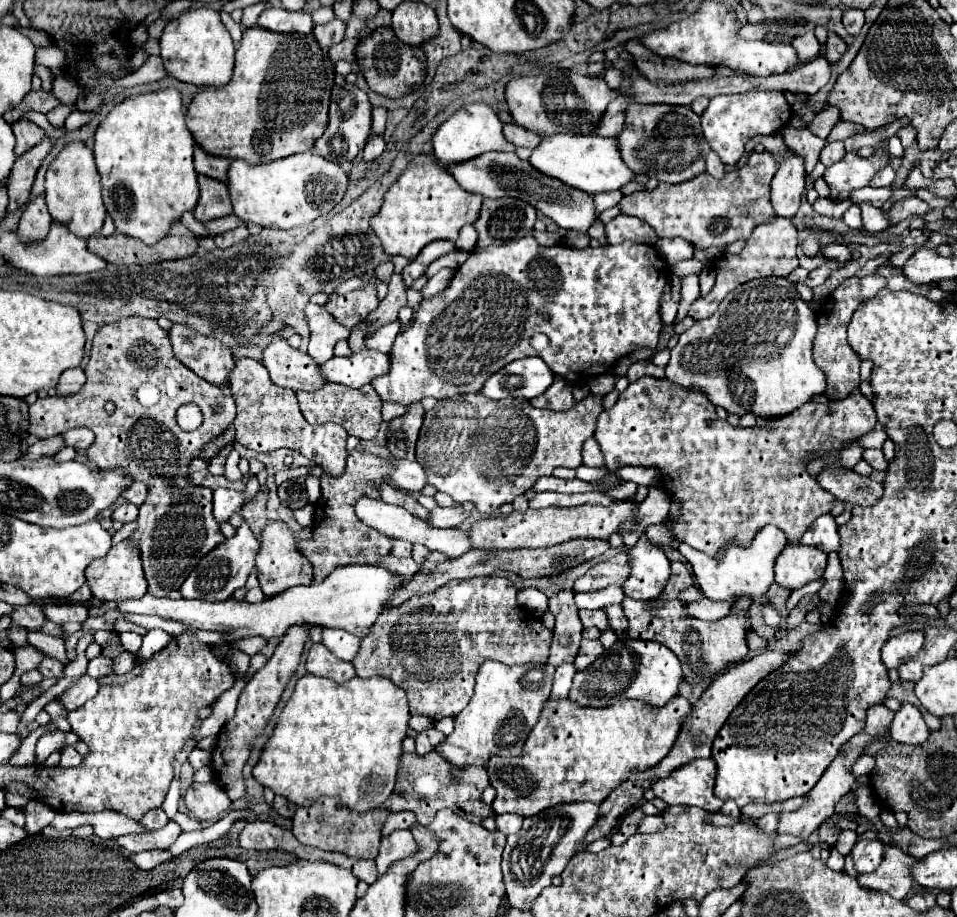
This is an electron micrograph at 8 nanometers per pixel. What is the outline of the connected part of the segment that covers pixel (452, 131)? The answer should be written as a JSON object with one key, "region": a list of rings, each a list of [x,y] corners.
{"region":[[[473,103],[473,105],[459,109],[433,135],[433,153],[445,165],[465,163],[465,161],[475,159],[475,157],[489,153],[489,151],[515,151],[515,145],[511,145],[505,139],[503,123],[499,121],[497,113],[485,103]]]}

